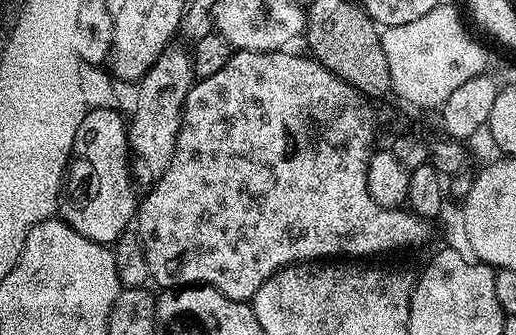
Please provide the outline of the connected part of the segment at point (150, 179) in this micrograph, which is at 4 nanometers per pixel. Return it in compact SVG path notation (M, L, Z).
M171 44L162 51L152 69L139 80L134 113L127 126L131 152L131 176L144 187L158 183L171 163L176 137L182 124L183 105L193 87L196 76L191 54L179 44Z

